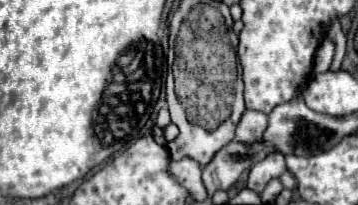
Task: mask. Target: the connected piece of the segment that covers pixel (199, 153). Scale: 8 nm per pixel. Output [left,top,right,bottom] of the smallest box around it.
[165,77,245,165]

